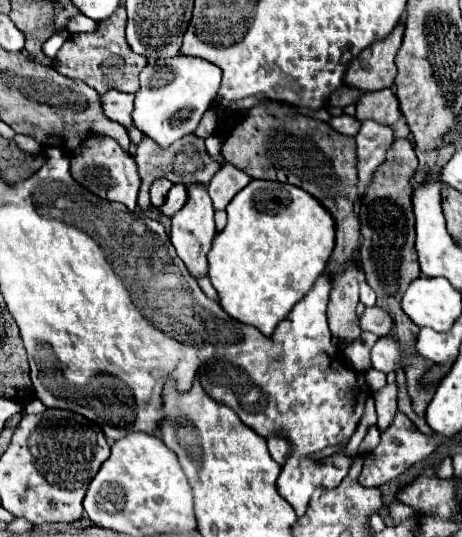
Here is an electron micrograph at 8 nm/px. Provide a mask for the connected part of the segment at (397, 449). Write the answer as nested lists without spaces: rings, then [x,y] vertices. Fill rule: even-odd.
[[[396,413],[394,423],[390,425],[388,431],[382,433],[380,445],[374,453],[366,455],[364,459],[364,487],[380,487],[392,479],[396,479],[400,473],[404,473],[410,465],[426,459],[430,453],[434,453],[440,445],[446,443],[446,437],[442,435],[424,435],[420,433],[414,423],[404,415],[404,413]]]

